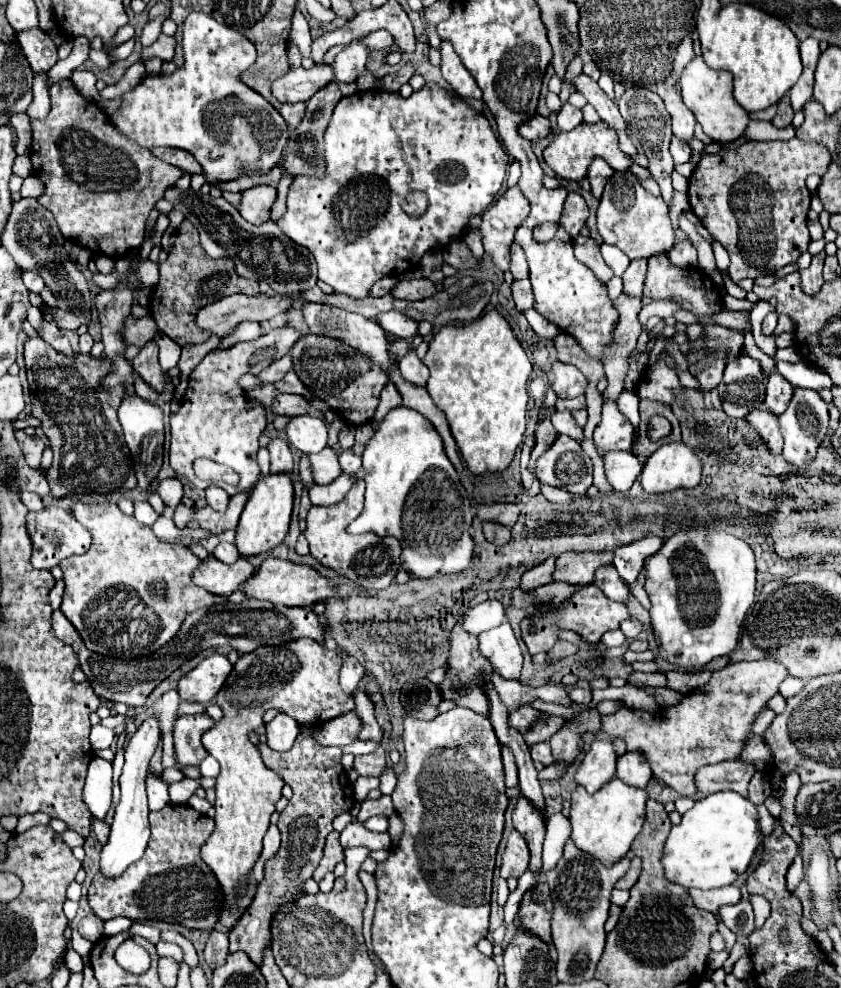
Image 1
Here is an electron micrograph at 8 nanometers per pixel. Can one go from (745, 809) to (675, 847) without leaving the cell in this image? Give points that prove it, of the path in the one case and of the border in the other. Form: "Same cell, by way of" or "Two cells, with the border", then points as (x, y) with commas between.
Same cell, by way of (710, 829)

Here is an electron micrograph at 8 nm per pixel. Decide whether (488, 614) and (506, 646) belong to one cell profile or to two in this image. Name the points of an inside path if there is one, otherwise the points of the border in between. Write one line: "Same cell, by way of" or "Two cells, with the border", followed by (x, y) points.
Two cells, with the border (478, 637), (482, 632), (496, 628), (496, 626), (499, 626), (508, 618)

